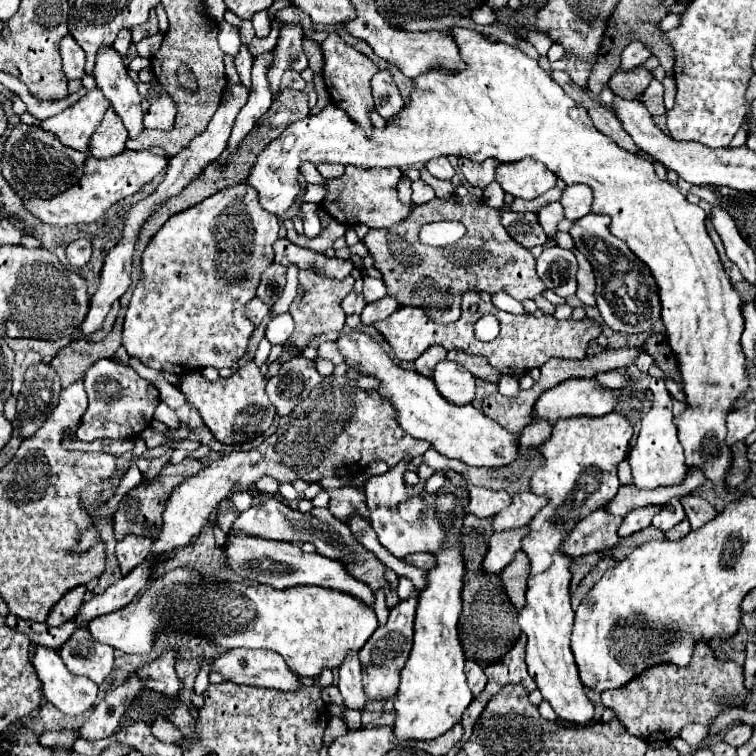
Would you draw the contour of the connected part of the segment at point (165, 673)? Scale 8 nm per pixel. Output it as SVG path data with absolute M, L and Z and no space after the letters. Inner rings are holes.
M175 652L163 654L153 664L139 668L137 674L143 676L143 678L149 678L145 682L147 688L163 692L165 696L177 698L183 692L183 682L181 682L181 678L175 672Z

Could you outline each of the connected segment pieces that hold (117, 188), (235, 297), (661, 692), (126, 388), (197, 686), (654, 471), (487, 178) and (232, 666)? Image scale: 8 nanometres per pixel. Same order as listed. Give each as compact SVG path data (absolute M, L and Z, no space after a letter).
M161 148L123 150L121 154L107 158L107 160L89 156L85 160L83 176L77 184L73 184L71 188L67 188L65 192L49 198L49 200L45 200L45 198L23 200L23 208L45 224L55 224L55 226L89 224L89 222L95 222L115 202L139 192L149 180L153 180L167 166L167 162L169 162L169 158L165 156L165 152L161 152Z
M249 184L229 186L209 196L209 200L173 214L149 240L141 256L143 276L131 296L123 326L123 346L129 356L139 358L149 368L175 374L189 374L207 366L229 368L245 354L249 336L255 330L255 324L245 318L245 304L255 296L263 270L273 262L277 234L277 216L263 210L257 190L249 188Z
M697 642L689 666L663 662L645 668L639 676L629 680L629 684L601 692L601 702L617 714L621 724L625 724L633 736L647 742L669 742L691 722L709 724L723 710L713 696L741 696L741 692L745 692L743 682L743 666L733 660L719 660L707 642Z
M103 358L85 372L85 392L89 396L89 408L75 432L83 442L101 438L129 440L139 436L145 428L151 426L153 410L159 402L155 388L149 386L147 380L143 380L131 366L125 366L113 358Z
M203 662L201 664L201 672L199 672L199 676L196 677L194 683L194 690L197 695L202 695L207 686L209 686L207 678L209 678L209 668L205 668L205 662Z
M651 378L649 390L653 392L653 404L649 412L641 418L641 432L637 436L637 444L629 454L629 466L633 472L631 486L639 490L651 490L657 486L681 482L681 476L685 474L683 446L677 436L677 426L673 424L673 400L665 388L665 382L659 378Z
M459 158L459 168L461 168L463 176L467 178L467 182L471 186L477 186L477 188L485 188L495 180L497 166L499 166L499 160L493 160L493 158L483 160L483 162Z
M227 650L211 660L211 672L219 672L225 680L237 684L251 684L277 690L299 688L299 676L287 668L285 660L281 660L277 652L269 650Z

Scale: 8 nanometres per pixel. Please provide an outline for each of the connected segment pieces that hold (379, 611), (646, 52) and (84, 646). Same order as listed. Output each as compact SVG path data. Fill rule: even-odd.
M379 590L379 594L375 594L375 614L377 614L377 620L379 620L379 624L385 624L385 620L387 620L387 616L389 616L389 606L385 604L385 592L383 590Z
M631 42L621 54L621 68L641 66L651 56L651 50L643 42Z
M79 628L73 634L73 638L69 638L59 648L59 654L65 666L73 674L87 676L97 684L101 684L109 676L115 660L113 652L115 648L111 648L109 644L97 642L87 628Z

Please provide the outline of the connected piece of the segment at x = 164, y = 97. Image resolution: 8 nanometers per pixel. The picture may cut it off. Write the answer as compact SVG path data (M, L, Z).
M159 82L139 84L141 104L145 108L145 128L171 130L175 122L175 104Z

